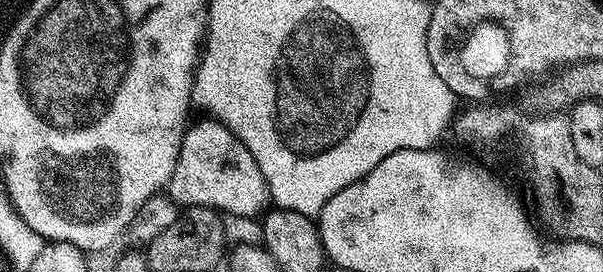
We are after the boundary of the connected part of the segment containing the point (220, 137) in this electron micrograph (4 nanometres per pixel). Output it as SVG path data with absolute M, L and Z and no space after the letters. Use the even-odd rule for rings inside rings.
M203 117L200 123L192 122L184 130L181 149L177 153L177 165L173 165L173 173L169 177L165 188L165 195L172 202L178 204L180 208L188 207L213 207L223 209L223 206L230 201L231 183L243 183L243 215L247 219L262 216L264 212L272 206L269 185L257 169L257 161L253 161L253 153L240 145L239 138L224 124L219 123L210 117ZM195 147L207 147L204 151L199 151L195 155Z

